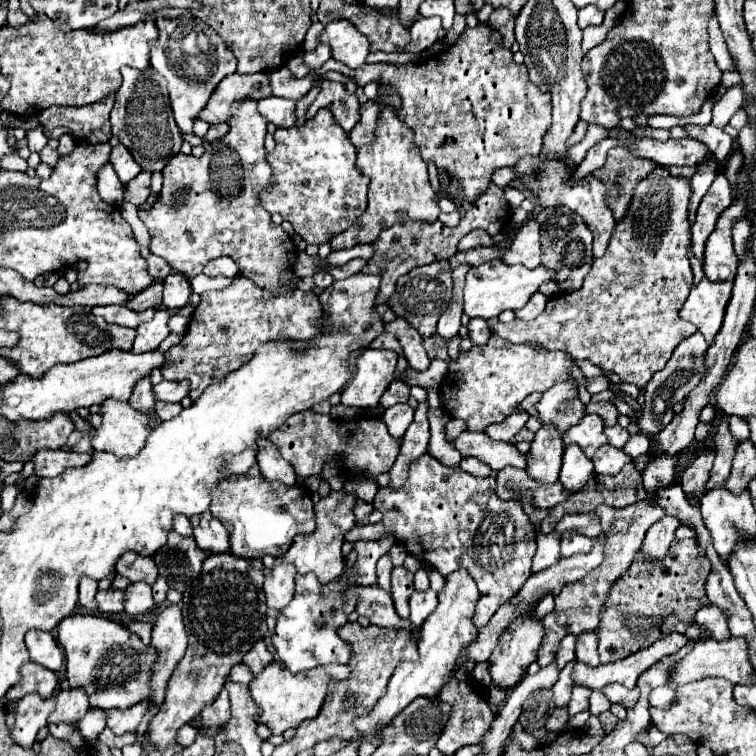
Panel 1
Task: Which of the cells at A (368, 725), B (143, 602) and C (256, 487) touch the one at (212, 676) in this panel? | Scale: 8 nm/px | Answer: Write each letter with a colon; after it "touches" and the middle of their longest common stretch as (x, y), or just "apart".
A: apart
B: apart
C: touches (244, 556)

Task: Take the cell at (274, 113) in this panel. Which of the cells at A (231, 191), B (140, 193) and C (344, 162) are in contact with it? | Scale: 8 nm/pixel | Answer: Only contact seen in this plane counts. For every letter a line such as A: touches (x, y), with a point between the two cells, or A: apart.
A: touches (259, 113)
B: apart
C: touches (285, 127)

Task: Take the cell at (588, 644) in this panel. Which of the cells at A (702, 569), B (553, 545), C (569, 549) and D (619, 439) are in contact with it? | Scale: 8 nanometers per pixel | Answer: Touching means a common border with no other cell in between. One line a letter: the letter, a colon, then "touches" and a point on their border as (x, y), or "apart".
A: touches (597, 647)
B: apart
C: apart
D: apart

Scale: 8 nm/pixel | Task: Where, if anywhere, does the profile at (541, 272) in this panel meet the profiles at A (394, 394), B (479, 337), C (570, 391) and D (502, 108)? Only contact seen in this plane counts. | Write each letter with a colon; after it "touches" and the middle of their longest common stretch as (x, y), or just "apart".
A: apart
B: touches (478, 317)
C: apart
D: apart

